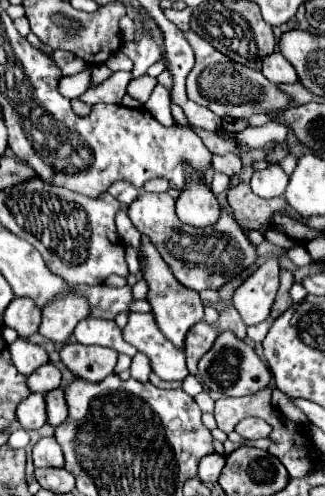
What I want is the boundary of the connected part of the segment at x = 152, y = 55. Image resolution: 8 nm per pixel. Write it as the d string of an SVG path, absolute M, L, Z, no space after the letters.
M142 31L142 37L138 41L122 42L120 50L134 61L134 77L146 75L146 69L162 59L162 47L154 43L154 39L146 31Z

